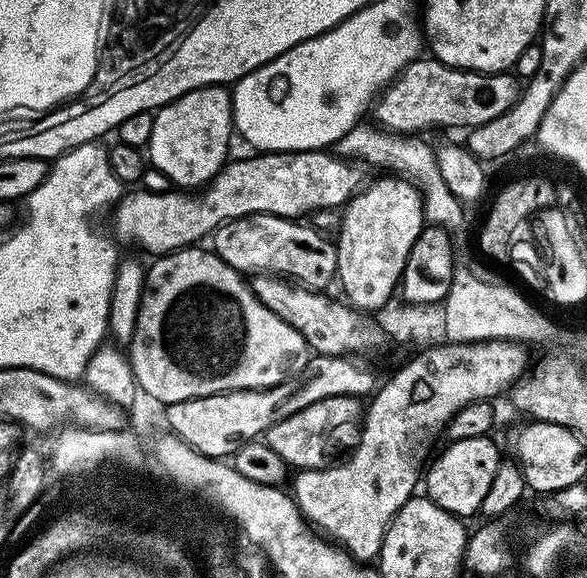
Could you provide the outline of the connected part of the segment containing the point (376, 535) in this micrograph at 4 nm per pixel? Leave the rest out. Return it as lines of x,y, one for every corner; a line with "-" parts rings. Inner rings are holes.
506,339
482,343
446,341
441,346
419,350
415,359
373,392
353,450
333,465
314,471
302,469
295,474
298,476
292,494
307,523
329,536
355,561
377,560
394,515
417,492
417,487
419,490
426,443
432,442
438,430
443,430
464,405
481,399
494,401
501,391
509,392
527,374
525,350
521,342

